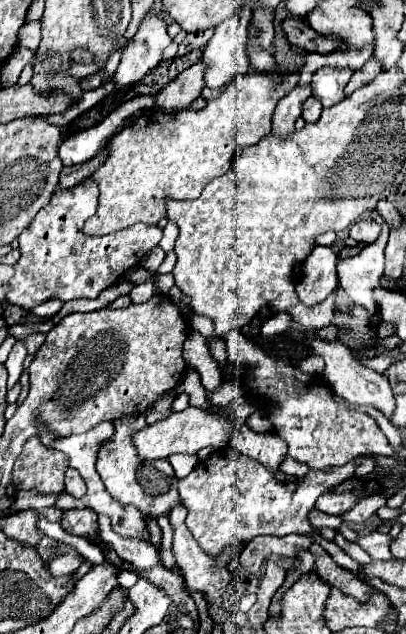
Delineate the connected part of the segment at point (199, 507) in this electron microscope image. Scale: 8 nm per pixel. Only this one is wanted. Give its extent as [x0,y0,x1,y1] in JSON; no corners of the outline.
[178,445,356,557]

